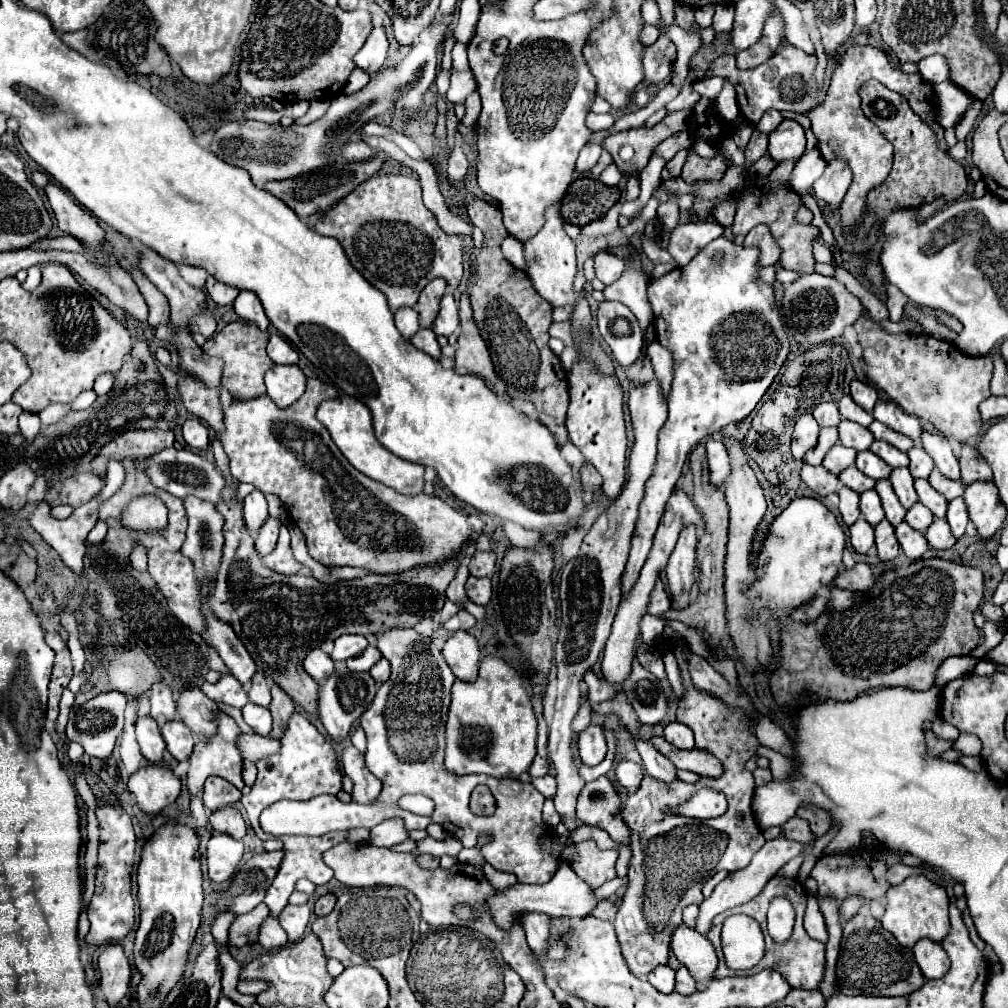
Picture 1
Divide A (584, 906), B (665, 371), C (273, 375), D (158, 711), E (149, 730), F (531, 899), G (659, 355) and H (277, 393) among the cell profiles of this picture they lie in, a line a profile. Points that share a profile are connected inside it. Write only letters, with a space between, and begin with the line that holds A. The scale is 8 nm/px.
A F
B G
C H
D
E

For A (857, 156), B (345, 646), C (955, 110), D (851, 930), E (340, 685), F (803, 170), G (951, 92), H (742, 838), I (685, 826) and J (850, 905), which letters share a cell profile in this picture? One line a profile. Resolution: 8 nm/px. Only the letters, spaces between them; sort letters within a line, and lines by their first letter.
A
B
C G
D
E
F
H I
J

